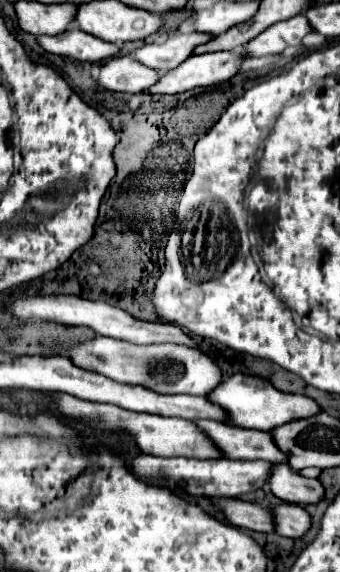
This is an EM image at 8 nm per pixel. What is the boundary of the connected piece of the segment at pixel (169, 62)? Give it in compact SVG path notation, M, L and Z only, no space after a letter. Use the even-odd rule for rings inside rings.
M188 33L188 35L178 35L178 37L170 37L164 43L150 43L144 45L136 51L130 53L132 59L136 59L138 63L166 73L170 69L174 69L176 65L180 65L184 59L188 59L192 55L192 49L200 43L204 43L208 39L208 35L200 35L200 33Z

